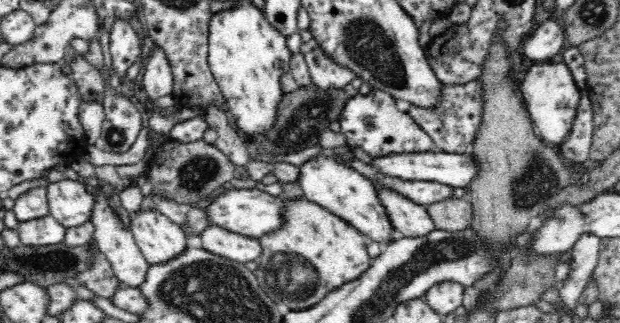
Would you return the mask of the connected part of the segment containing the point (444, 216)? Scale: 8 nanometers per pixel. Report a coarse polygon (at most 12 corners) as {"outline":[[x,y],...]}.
{"outline":[[452,196],[426,205],[438,230],[461,232],[473,220],[466,198]]}

